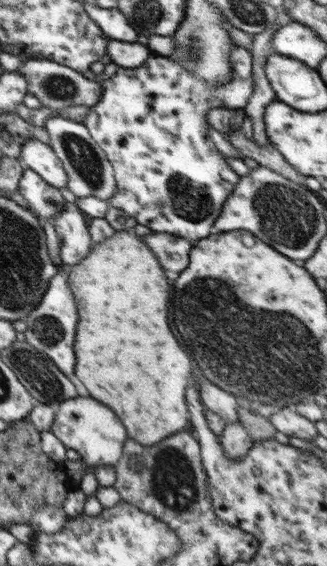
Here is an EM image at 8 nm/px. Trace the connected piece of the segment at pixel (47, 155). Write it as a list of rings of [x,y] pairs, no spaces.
[[[37,138],[25,140],[25,143],[21,144],[19,160],[25,168],[38,173],[52,187],[66,187],[67,171],[50,144],[45,144]]]

